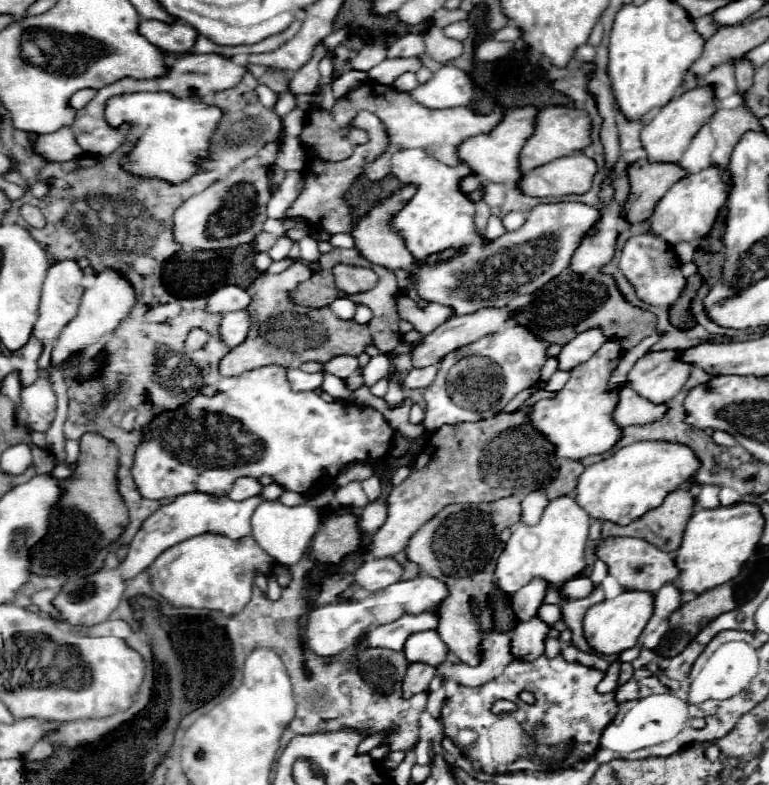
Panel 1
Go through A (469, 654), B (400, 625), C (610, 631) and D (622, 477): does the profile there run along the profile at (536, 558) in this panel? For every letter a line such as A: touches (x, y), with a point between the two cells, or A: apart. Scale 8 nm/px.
A: touches (494, 569)
B: apart
C: apart
D: touches (580, 507)

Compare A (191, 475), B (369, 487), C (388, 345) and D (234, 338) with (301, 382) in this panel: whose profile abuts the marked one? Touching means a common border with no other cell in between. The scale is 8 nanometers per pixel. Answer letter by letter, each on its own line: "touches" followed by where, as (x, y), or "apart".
A: touches (294, 389)
B: apart
C: apart
D: apart

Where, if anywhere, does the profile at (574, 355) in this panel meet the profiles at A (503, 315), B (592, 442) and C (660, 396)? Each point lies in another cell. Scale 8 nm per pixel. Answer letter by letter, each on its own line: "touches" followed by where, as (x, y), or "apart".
A: apart
B: touches (590, 357)
C: apart

